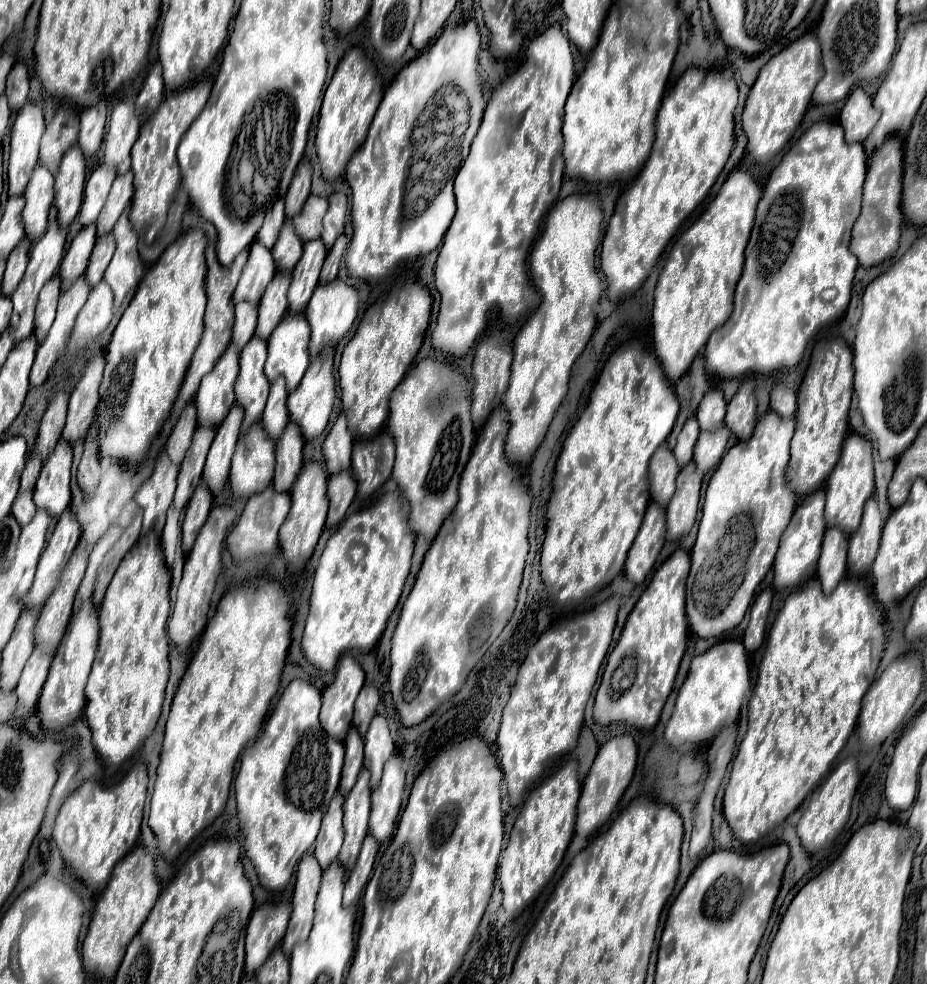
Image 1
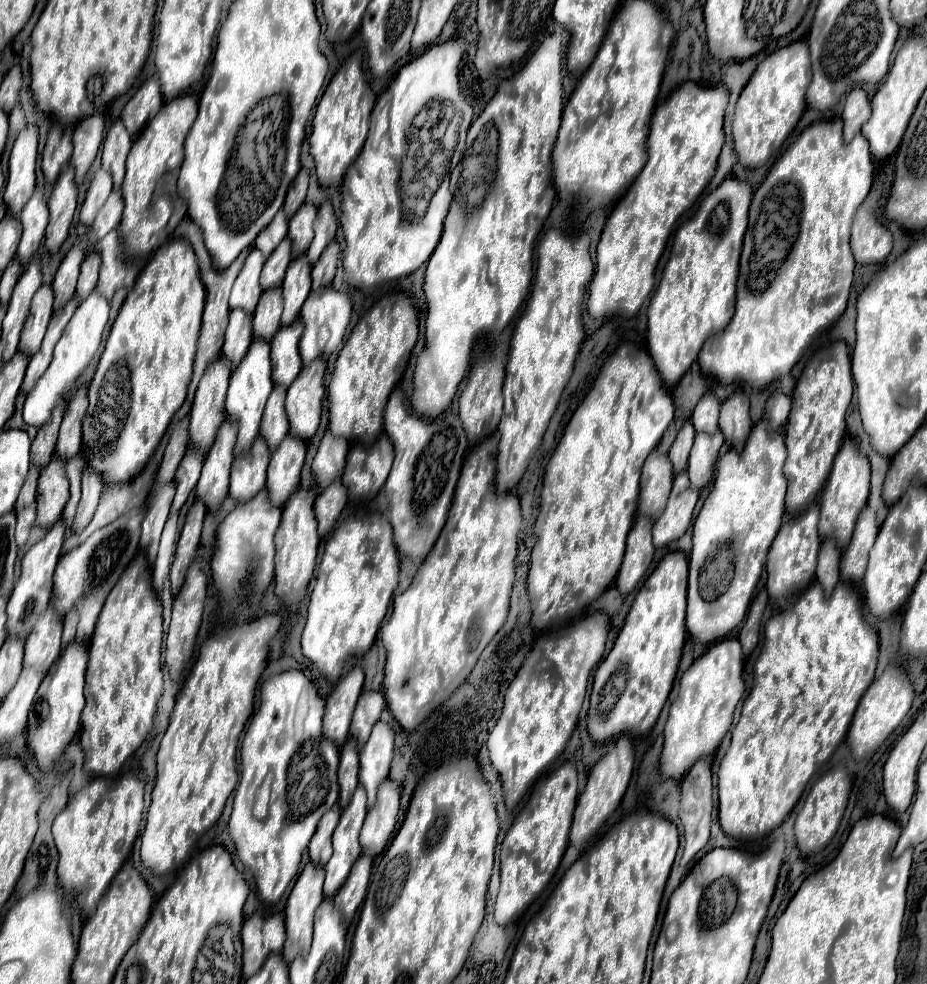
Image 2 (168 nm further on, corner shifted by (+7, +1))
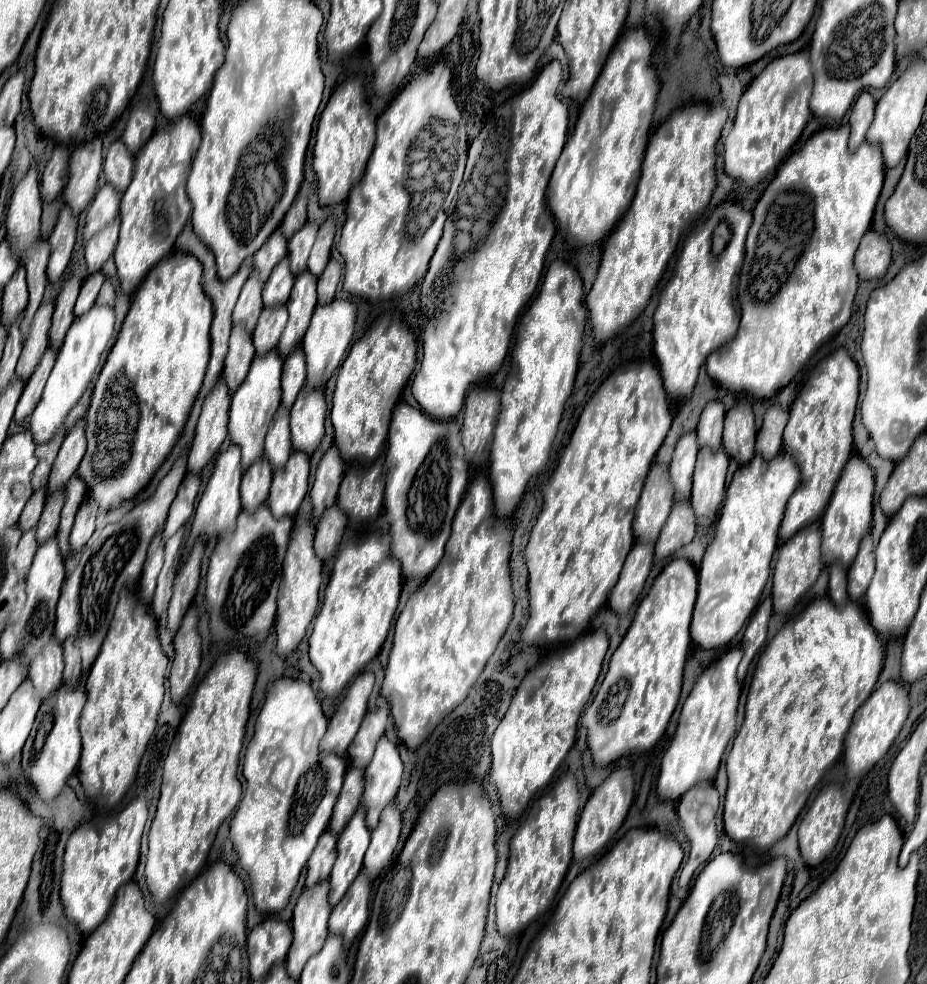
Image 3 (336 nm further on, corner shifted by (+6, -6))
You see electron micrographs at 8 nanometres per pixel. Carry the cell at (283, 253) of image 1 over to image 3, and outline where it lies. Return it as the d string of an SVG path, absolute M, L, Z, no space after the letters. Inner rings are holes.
M284 257L274 271L270 273L264 291L262 291L262 299L264 305L278 305L278 303L286 303L290 297L290 289L294 283L294 275L290 273L290 265L288 265L288 257Z

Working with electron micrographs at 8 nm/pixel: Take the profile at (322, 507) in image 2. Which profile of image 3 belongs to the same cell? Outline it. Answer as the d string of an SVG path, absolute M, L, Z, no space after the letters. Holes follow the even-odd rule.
M332 505L330 509L326 509L326 513L320 517L320 521L316 525L316 541L314 541L316 555L320 559L328 559L334 555L334 551L342 539L342 533L346 529L346 523L348 523L348 519L338 505Z

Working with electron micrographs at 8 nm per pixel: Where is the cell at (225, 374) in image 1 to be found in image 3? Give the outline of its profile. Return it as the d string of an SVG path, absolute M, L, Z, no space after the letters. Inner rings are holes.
M220 381L214 385L214 389L210 391L210 395L206 397L204 405L202 405L202 413L196 425L196 435L188 453L188 473L200 473L208 461L218 453L222 441L226 439L226 427L228 427L228 409L230 409L230 391L226 387L226 381Z

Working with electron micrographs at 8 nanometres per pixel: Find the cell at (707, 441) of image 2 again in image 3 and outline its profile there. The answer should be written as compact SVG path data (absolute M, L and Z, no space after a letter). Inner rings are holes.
M700 449L694 485L692 485L692 509L700 523L710 527L716 519L716 513L722 505L726 493L726 469L728 455L720 449Z

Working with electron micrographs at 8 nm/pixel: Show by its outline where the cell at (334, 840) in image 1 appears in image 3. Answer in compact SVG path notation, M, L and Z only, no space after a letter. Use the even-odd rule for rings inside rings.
M326 829L318 839L318 845L308 861L306 887L314 887L318 881L324 881L330 875L336 861L336 839L338 835L334 835L330 829Z

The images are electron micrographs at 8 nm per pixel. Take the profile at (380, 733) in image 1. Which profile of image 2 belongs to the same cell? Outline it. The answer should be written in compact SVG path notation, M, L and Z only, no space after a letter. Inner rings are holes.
M377 722L371 738L361 750L361 768L359 782L367 790L367 808L373 808L379 784L389 776L391 760L393 760L393 740L395 734L385 722Z

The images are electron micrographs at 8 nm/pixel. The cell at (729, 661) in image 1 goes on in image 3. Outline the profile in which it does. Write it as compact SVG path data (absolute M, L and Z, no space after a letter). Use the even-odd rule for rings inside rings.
M730 649L716 663L702 671L696 679L688 699L682 705L676 737L672 739L668 751L664 753L660 765L660 777L656 783L658 795L662 799L680 799L690 785L702 779L714 779L724 749L736 731L736 707L740 699L740 685L736 679L736 667L742 659L742 649Z

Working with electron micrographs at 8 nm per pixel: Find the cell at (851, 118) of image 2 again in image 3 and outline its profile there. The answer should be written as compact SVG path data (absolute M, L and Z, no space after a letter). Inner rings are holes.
M862 91L850 113L850 143L848 143L850 151L856 151L858 145L864 141L864 135L874 119L874 107L876 107L876 103L874 103L872 95Z

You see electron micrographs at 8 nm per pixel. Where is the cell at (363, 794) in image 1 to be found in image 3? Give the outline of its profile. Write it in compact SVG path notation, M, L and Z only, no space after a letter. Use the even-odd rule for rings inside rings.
M358 807L346 829L338 835L338 859L334 863L332 875L330 875L330 905L334 907L352 881L356 879L362 857L370 843L370 831L366 827L366 809Z

